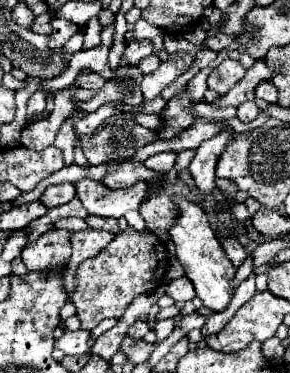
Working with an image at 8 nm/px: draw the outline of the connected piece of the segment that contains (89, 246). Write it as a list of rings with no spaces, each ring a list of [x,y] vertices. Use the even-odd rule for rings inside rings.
[[[87,228],[87,230],[81,230],[81,232],[73,232],[71,234],[71,244],[73,244],[73,256],[65,268],[65,274],[63,274],[63,282],[65,282],[65,292],[67,296],[71,296],[73,288],[75,288],[75,276],[77,276],[77,266],[91,258],[91,256],[97,256],[109,242],[113,240],[113,234],[111,232],[105,232],[105,230],[93,230],[93,228]]]

